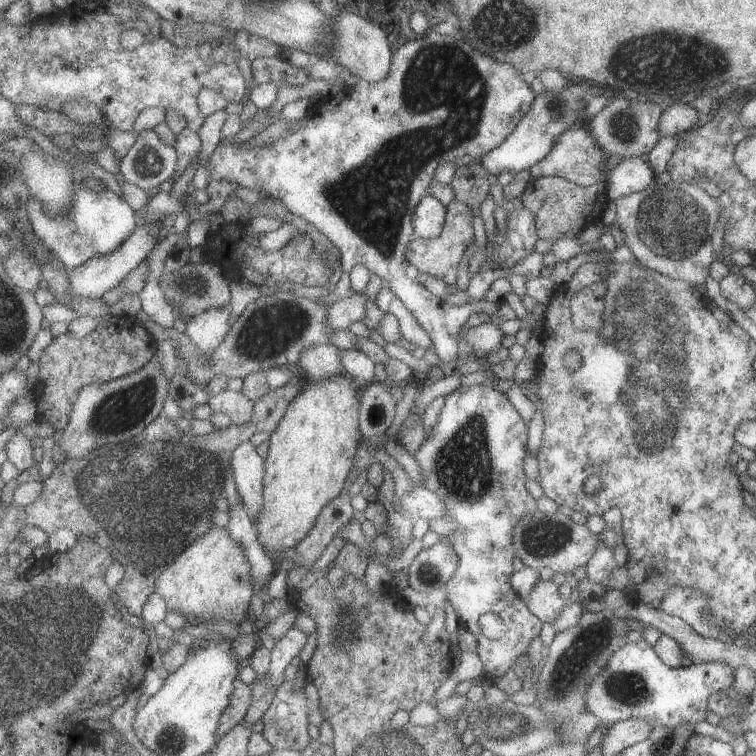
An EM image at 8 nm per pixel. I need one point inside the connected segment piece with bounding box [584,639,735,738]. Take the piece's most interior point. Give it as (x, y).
(635, 683)

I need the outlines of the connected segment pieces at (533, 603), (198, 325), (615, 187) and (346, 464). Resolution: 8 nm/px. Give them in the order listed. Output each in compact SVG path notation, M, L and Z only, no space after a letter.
M538 580L529 596L524 600L526 607L533 616L543 624L552 624L565 608L565 598L561 596L558 585L552 581Z
M230 308L210 310L187 324L189 336L204 355L212 357L227 340L231 313Z
M624 157L608 172L608 198L615 201L620 196L643 191L655 182L657 175L646 157Z
M352 376L328 378L324 381L307 381L305 392L292 404L278 431L272 434L271 449L267 458L265 504L257 520L259 538L268 551L276 555L297 548L316 527L322 512L342 494L354 470L354 458L364 440L361 432L360 412L364 388L355 384Z

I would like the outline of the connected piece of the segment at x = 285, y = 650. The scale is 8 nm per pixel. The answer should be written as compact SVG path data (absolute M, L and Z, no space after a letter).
M295 627L283 640L277 642L272 652L272 664L268 670L269 684L274 689L279 689L286 683L288 666L292 665L292 660L304 650L308 640L310 640L308 634Z

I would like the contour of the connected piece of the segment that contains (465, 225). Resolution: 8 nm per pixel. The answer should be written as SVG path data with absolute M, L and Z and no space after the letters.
M454 199L449 206L447 224L444 233L436 239L426 239L416 236L408 252L410 260L415 271L427 273L434 277L445 281L448 285L456 285L456 270L458 270L458 262L464 254L464 250L468 248L468 244L474 242L474 226L472 226L472 212L470 208L463 202Z

